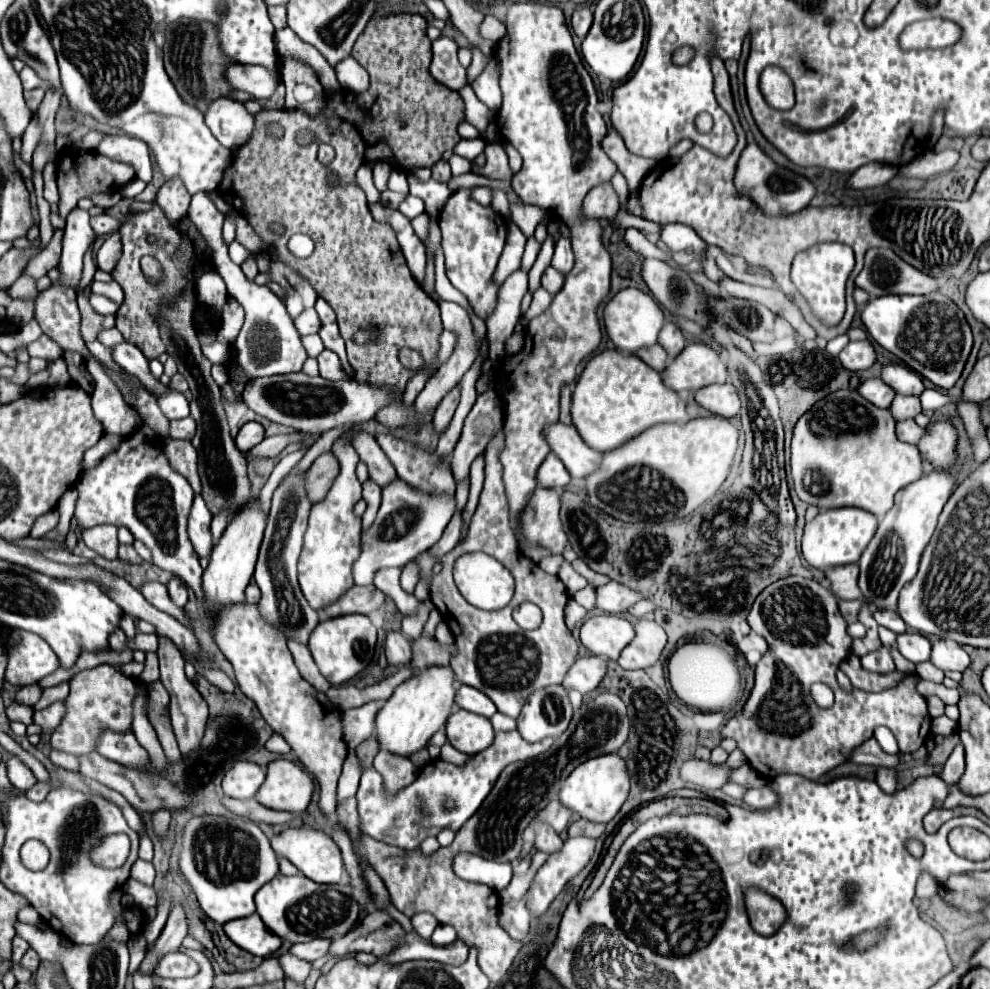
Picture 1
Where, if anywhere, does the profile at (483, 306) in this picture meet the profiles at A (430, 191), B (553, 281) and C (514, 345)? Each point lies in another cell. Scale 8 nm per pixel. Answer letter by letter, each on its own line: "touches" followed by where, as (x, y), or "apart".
A: touches (443, 205)
B: apart
C: apart

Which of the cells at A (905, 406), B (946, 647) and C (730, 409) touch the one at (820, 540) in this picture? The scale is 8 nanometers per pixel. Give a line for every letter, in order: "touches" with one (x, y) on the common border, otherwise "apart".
A: apart
B: apart
C: apart

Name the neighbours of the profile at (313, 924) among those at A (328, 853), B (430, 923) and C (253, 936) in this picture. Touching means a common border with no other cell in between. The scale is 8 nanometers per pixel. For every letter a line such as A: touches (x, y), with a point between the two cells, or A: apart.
A: touches (319, 882)
B: apart
C: touches (267, 926)

